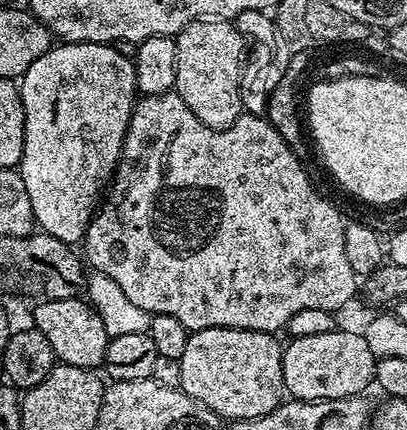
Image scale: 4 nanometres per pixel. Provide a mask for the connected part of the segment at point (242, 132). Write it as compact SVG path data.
M167 93L165 95L148 95L139 98L134 105L134 112L130 118L130 124L126 130L124 137L124 145L122 146L122 158L117 169L114 170L114 178L109 184L108 190L104 195L104 202L100 209L95 210L94 217L91 219L86 237L84 240L84 259L87 264L95 272L101 272L103 275L116 281L120 285L120 289L124 291L125 297L132 301L133 305L138 305L140 309L149 312L150 315L167 315L168 317L176 317L176 321L180 321L180 325L184 325L187 331L193 333L203 331L204 329L212 329L213 327L227 327L228 329L244 329L245 331L269 331L271 333L281 332L286 326L286 322L292 317L296 317L296 313L300 313L300 309L324 309L331 313L338 313L338 310L349 301L354 295L354 290L359 290L360 279L354 274L352 265L348 265L348 253L344 253L344 229L347 220L342 219L342 215L310 184L310 179L306 176L307 168L300 160L294 156L294 150L290 148L284 141L284 137L280 137L280 133L276 133L276 129L270 124L270 120L261 114L249 115L243 113L239 115L238 120L231 127L225 129L215 129L204 125L204 121L200 121L200 117L196 117L196 113L192 113L192 109L188 109L188 105L184 105L184 101L176 93Z

